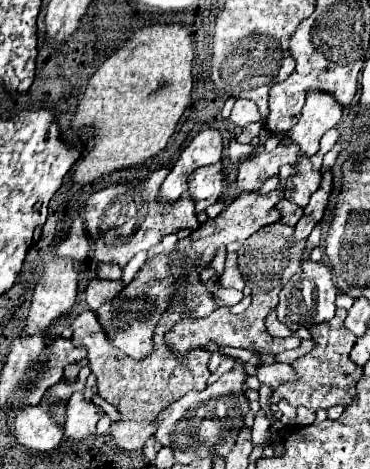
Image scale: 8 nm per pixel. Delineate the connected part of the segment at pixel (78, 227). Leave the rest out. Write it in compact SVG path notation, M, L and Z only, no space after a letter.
M79 217L73 219L73 225L67 233L67 239L57 249L59 257L69 257L75 263L85 263L91 255L91 243L87 237L87 231L83 229L83 221Z

